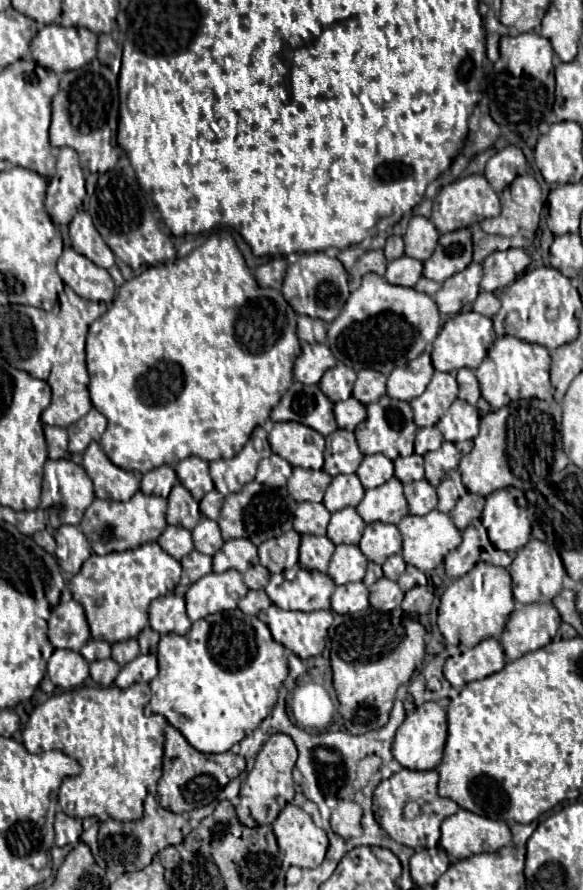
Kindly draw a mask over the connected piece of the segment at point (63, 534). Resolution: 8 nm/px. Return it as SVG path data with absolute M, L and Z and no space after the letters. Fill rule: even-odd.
M60 526L54 534L56 538L56 558L64 572L78 574L80 566L88 560L92 554L88 540L84 538L82 530L78 526Z

